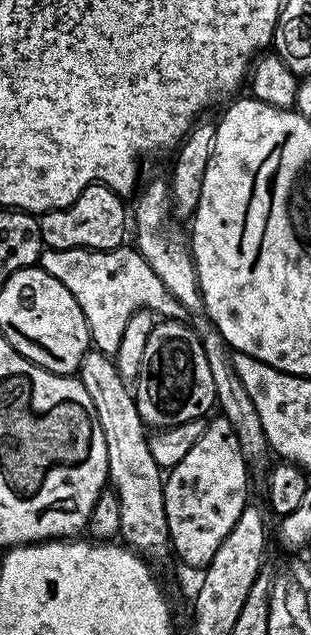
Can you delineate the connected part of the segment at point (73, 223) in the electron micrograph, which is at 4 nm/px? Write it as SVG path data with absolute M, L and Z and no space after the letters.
M91 184L86 186L86 190L82 190L82 194L78 198L74 198L74 202L70 202L70 206L66 206L62 210L50 210L43 213L39 217L40 233L42 234L42 242L45 248L53 248L54 250L74 250L75 248L93 248L94 250L114 250L121 247L125 243L124 231L129 231L130 216L124 213L125 201L114 190L110 190L105 184Z

